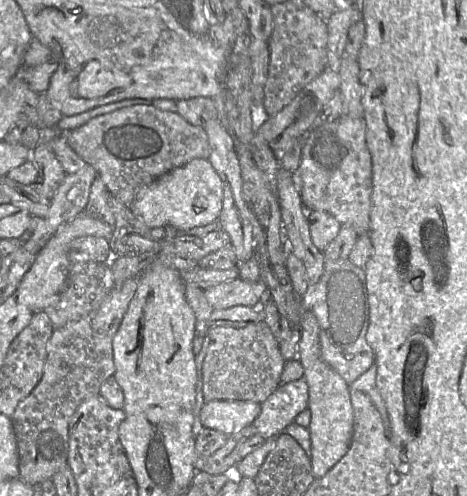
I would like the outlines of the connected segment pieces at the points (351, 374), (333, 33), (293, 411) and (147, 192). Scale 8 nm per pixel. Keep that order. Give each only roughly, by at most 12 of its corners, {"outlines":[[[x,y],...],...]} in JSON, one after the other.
{"outlines":[[[325,260],[312,311],[348,385],[375,361],[364,269]],[[360,7],[333,13],[328,30],[327,67],[337,71],[349,28],[362,20]],[[304,378],[279,385],[253,422],[265,440],[307,408]],[[193,159],[143,187],[129,206],[149,228],[216,221],[223,183]]]}

